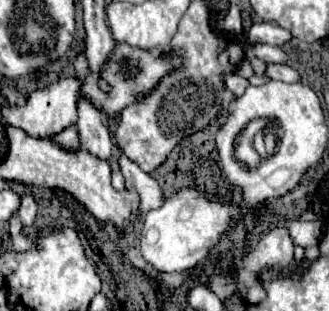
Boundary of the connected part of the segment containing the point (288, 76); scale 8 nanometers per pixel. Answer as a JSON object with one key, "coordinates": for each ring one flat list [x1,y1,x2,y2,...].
{"coordinates":[[270,64,266,74,272,80,282,80,282,82,298,82,300,80,300,74,294,68,290,68,288,64]]}

